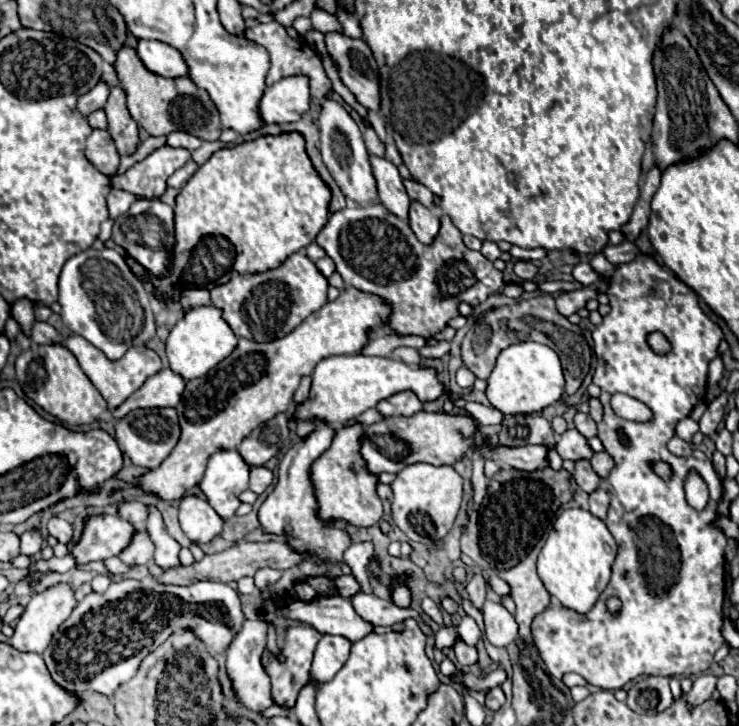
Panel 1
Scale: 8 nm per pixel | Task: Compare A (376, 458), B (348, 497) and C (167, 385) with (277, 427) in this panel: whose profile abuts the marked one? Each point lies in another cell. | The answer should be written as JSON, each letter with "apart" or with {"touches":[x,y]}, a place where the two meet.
{"A":"apart","B":"apart","C":"apart"}

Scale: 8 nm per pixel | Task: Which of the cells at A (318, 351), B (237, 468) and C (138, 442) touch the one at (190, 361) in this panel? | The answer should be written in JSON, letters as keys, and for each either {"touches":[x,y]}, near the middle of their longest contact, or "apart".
{"A":{"touches":[217,364]},"B":"apart","C":"apart"}

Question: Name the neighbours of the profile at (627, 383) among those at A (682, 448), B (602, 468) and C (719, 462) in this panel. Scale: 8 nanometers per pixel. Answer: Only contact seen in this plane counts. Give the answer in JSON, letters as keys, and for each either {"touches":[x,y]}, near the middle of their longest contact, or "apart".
{"A":{"touches":[670,450]},"B":{"touches":[613,461]},"C":{"touches":[715,471]}}

